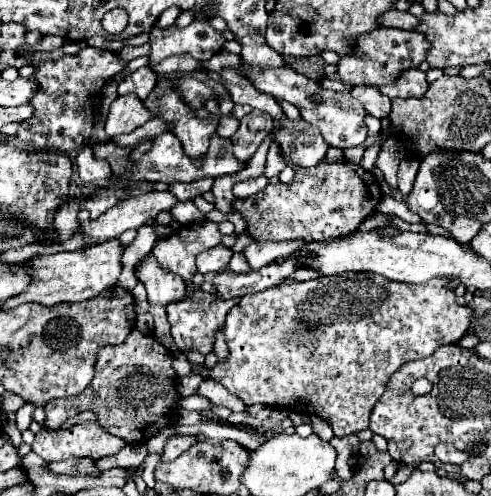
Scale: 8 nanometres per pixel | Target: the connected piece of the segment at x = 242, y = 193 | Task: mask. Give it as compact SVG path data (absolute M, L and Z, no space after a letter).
M265 175L247 179L247 181L239 181L239 183L235 183L235 187L233 187L233 195L235 195L235 197L249 197L249 195L253 195L255 191L261 191L265 185L267 185L267 177L265 177Z

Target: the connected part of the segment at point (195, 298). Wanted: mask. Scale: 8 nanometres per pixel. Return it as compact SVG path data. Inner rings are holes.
M195 289L193 293L189 293L187 299L181 299L179 303L171 303L171 307L167 307L167 321L171 325L171 335L173 335L179 351L187 353L189 349L195 349L203 355L211 353L213 343L215 343L215 333L225 325L227 313L237 303L239 303L237 299L235 301L223 301L221 297L217 297L213 293L205 293L201 289Z

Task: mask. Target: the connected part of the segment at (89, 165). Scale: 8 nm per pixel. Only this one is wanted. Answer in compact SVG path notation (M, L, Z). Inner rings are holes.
M91 145L83 147L75 161L77 161L77 171L79 171L79 177L83 183L93 183L97 179L107 179L113 175L111 167L105 161L93 157Z

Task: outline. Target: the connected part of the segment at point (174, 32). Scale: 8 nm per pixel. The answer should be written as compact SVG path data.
M207 11L203 19L195 19L187 27L155 27L151 31L151 65L157 65L161 59L171 55L189 53L197 61L209 61L217 55L225 43L225 37L209 25L211 17L213 11Z

